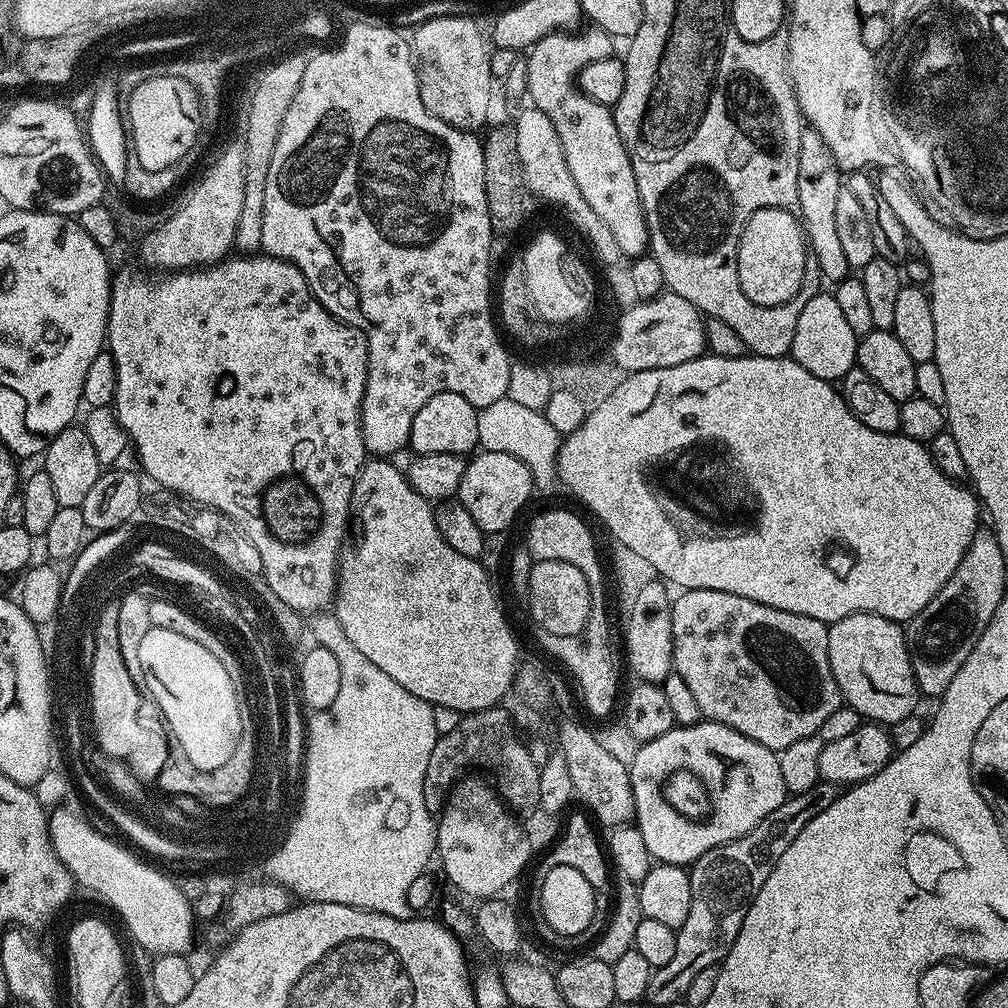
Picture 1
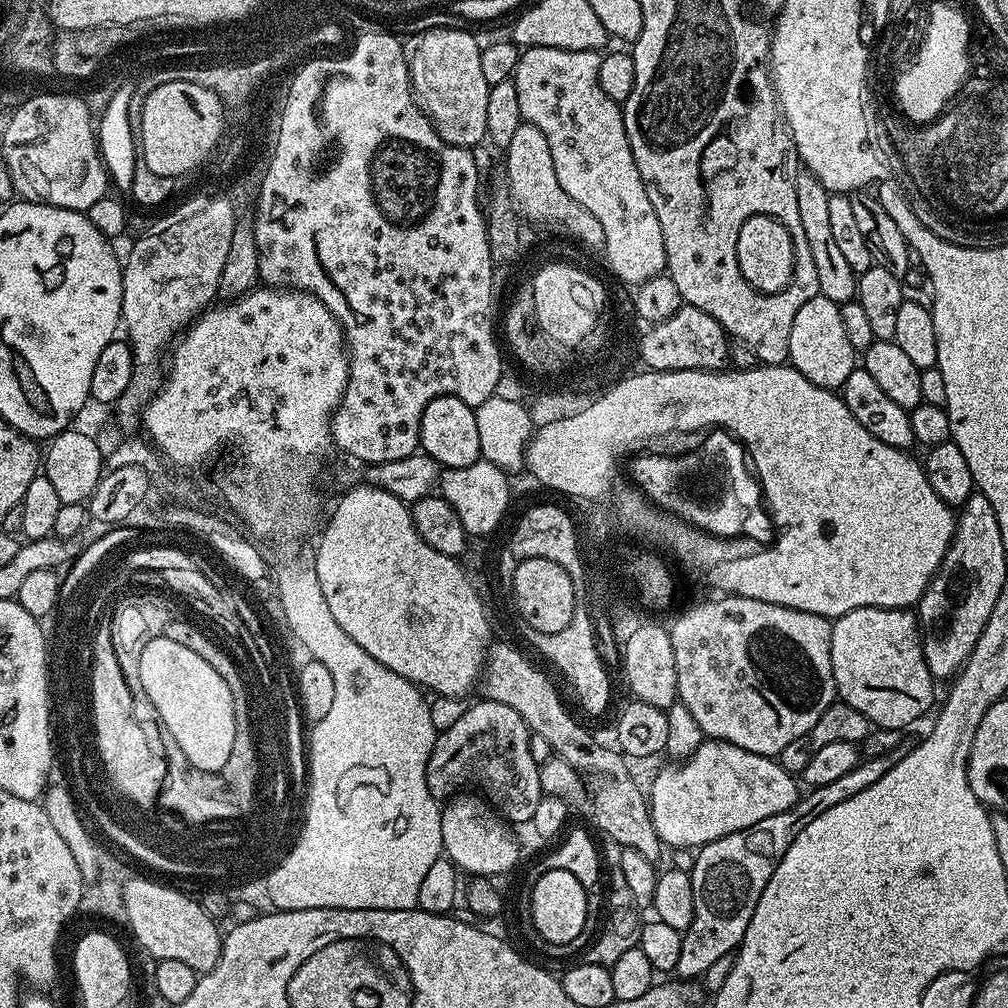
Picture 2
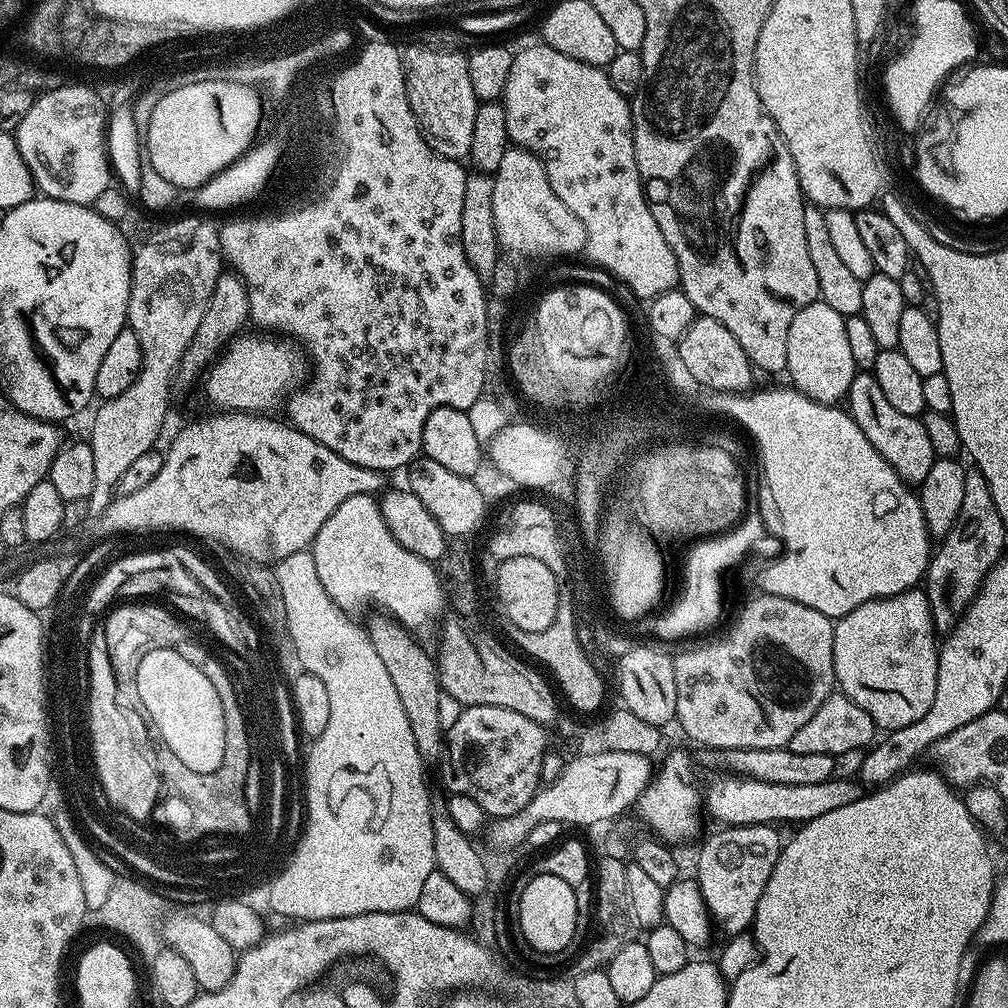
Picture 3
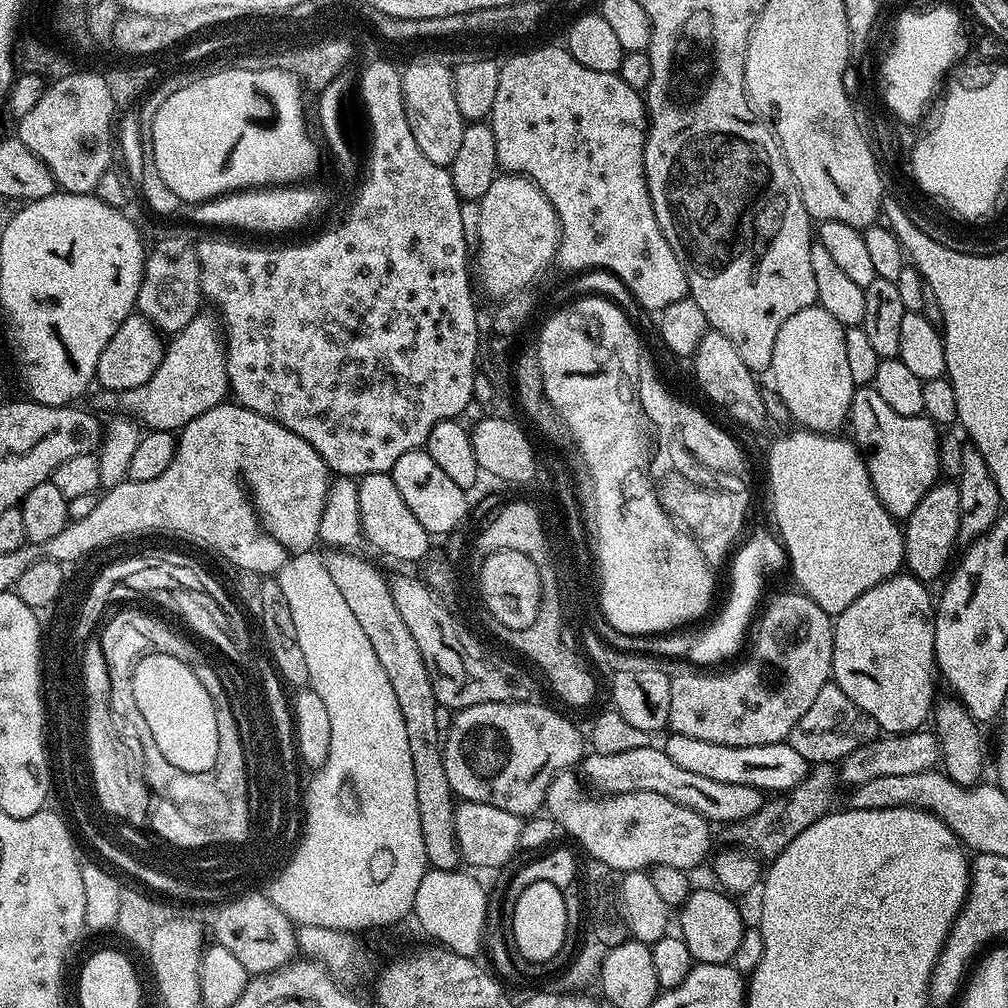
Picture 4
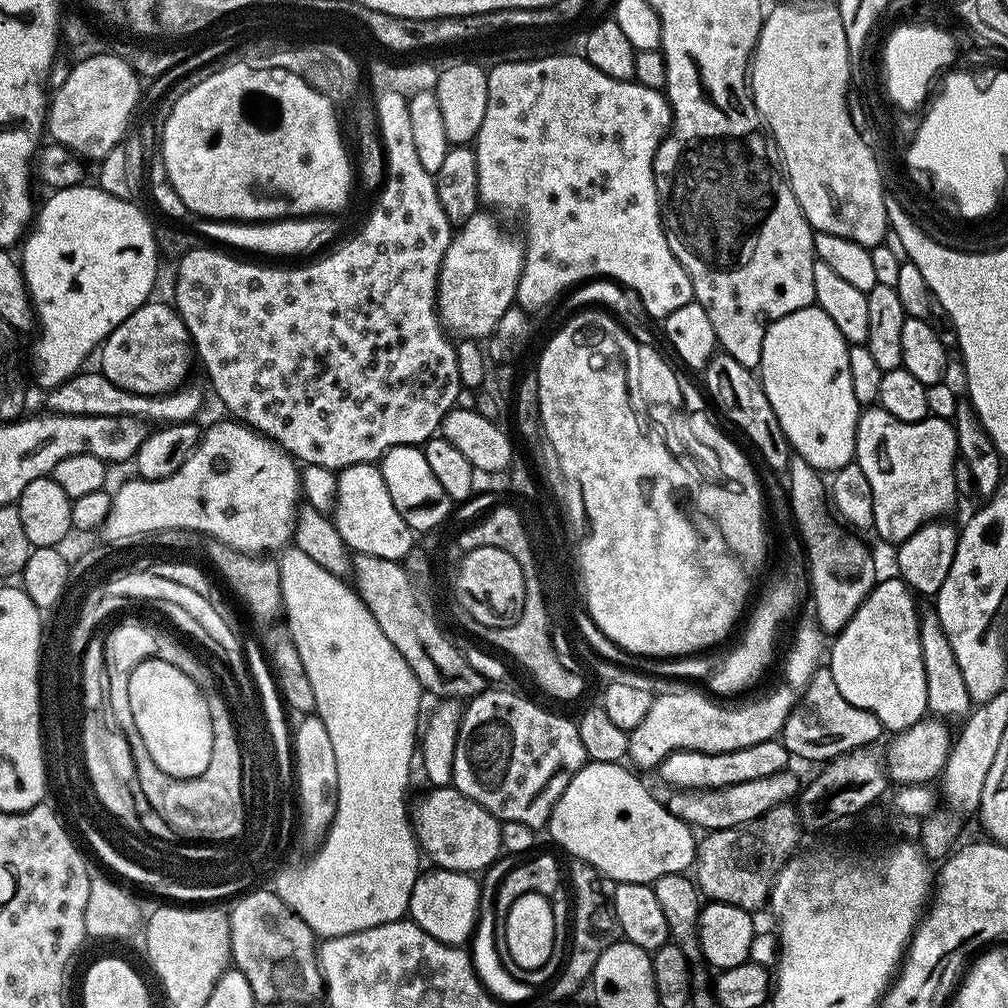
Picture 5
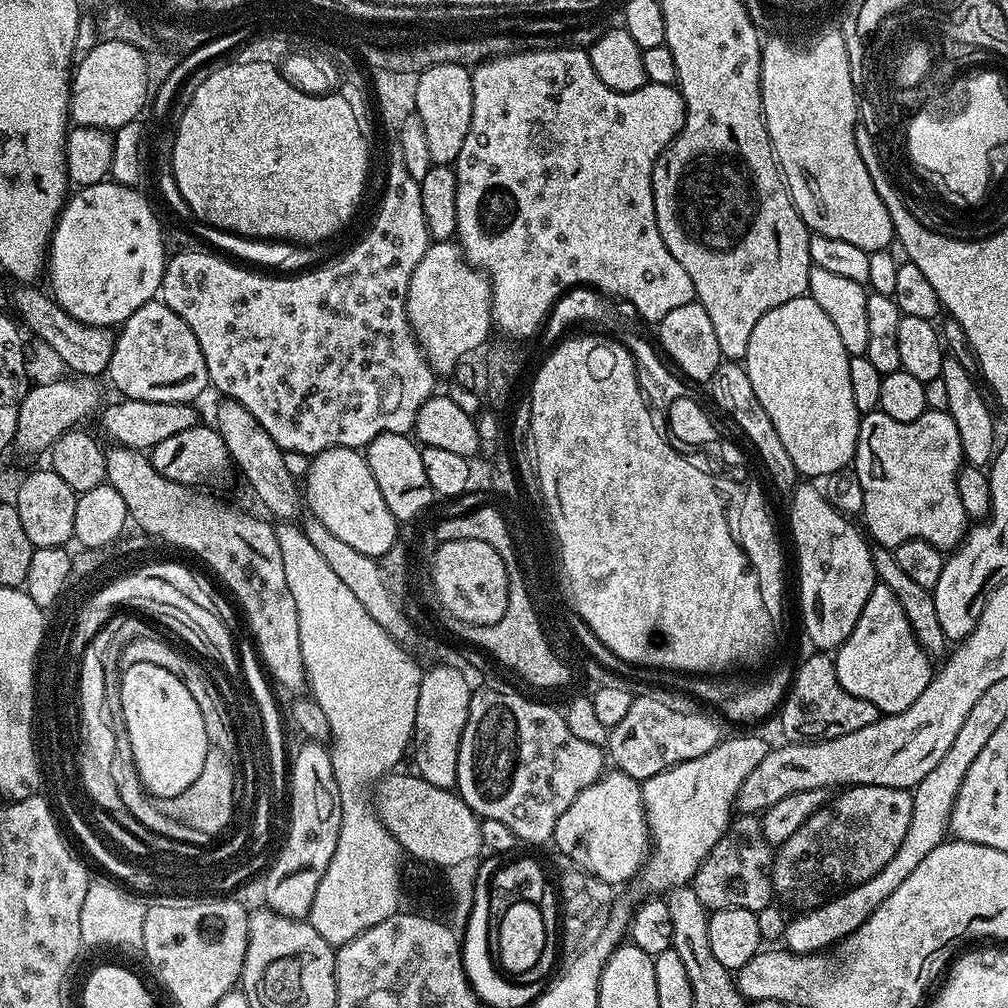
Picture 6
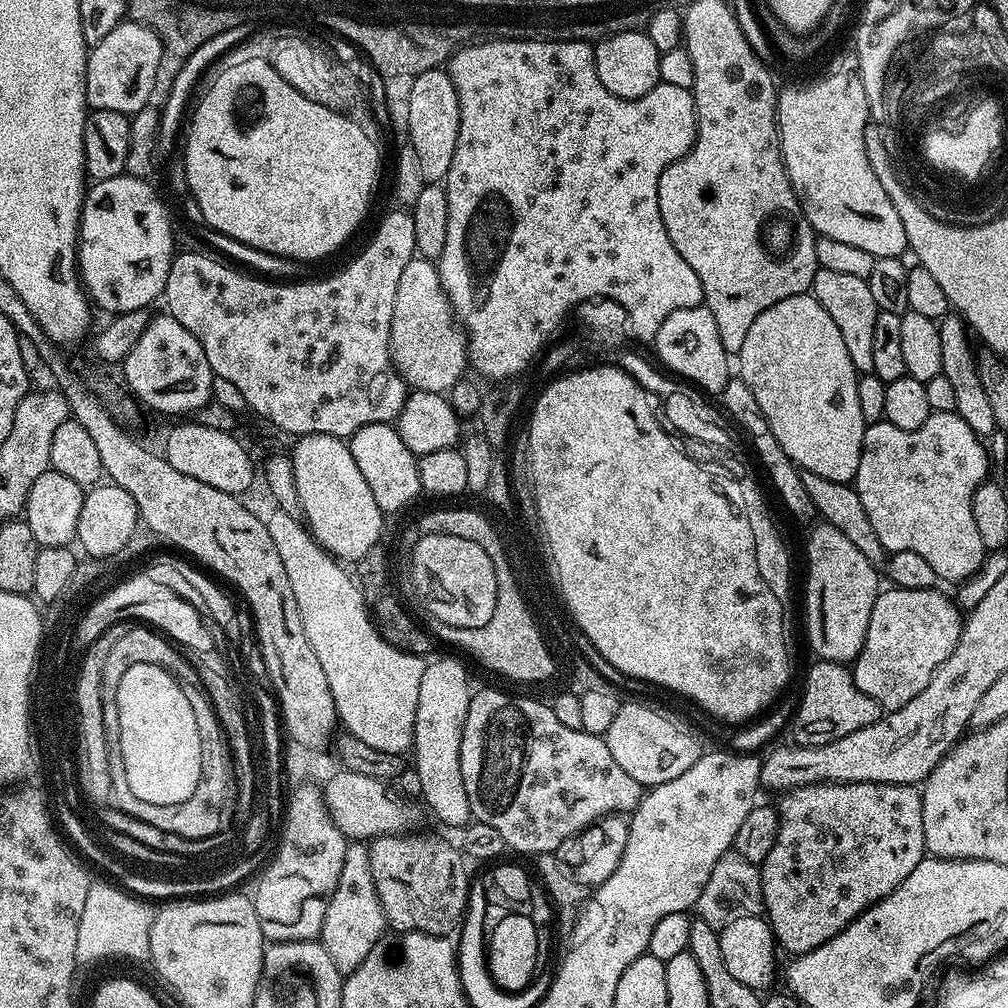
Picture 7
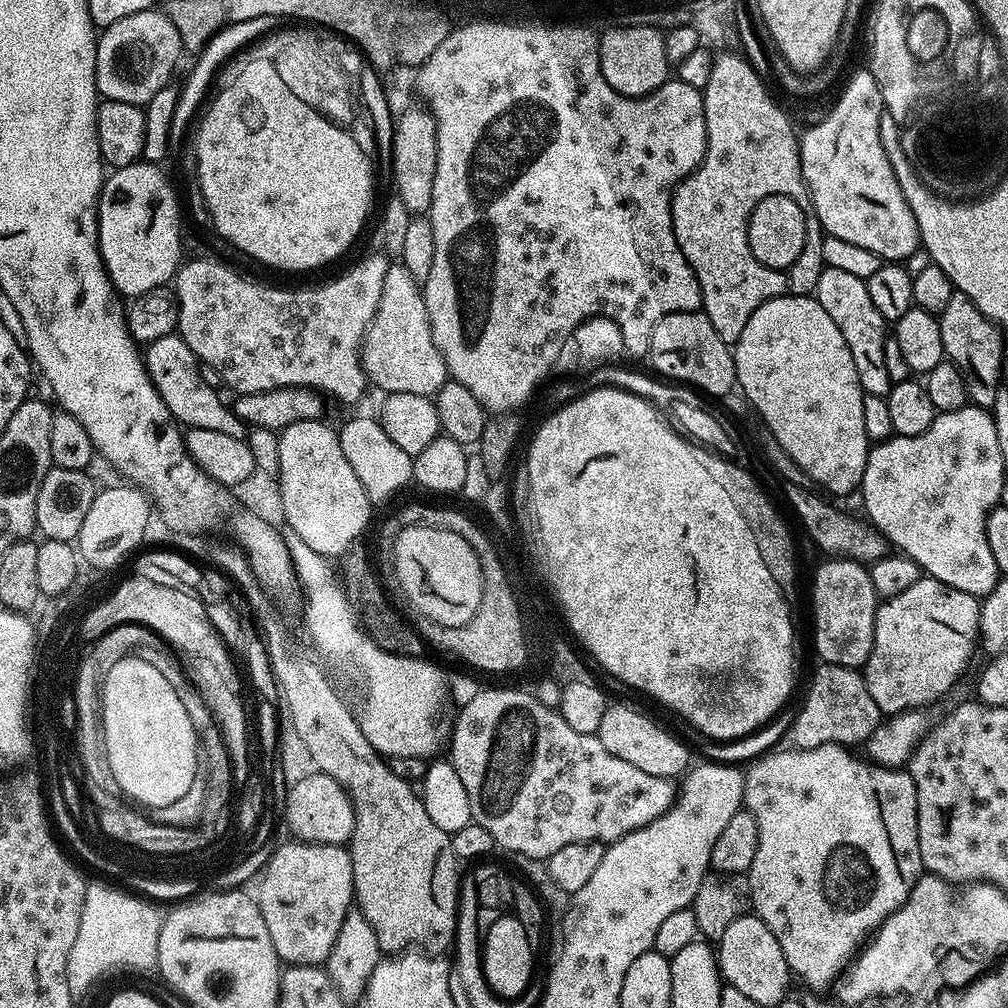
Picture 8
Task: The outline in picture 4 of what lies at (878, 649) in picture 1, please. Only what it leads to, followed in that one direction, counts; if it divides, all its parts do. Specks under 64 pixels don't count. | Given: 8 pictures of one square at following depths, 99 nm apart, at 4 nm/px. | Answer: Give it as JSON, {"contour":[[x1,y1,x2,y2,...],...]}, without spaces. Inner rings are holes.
{"contour":[[911,574,894,575,863,592,834,620,832,680,843,690,846,698,854,702,854,706,874,718,877,729,888,734,903,734,923,729,934,708,932,691,936,688,936,680,938,684,934,650,936,609,934,596,928,593,928,588,929,585,925,581]]}

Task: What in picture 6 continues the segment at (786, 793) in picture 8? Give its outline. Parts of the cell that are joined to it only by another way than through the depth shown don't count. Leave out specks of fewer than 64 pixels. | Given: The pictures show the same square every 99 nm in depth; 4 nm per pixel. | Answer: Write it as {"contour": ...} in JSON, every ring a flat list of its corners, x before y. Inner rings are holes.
{"contour":[[857,784,846,788,837,796,840,797,838,797,837,800,835,797,835,799,831,801,830,806,825,806,821,808,819,812,815,812,798,831,794,834,790,834,790,838,785,844,781,844,775,849,772,862,772,890,779,899,781,896,790,907,796,908,794,910,817,908,820,904,824,903,826,897,833,890,847,890,853,885,862,884,868,879,874,878,874,876,878,874,892,858,894,858,895,852,902,846,903,840,907,838,907,830,910,829,912,812,912,792,909,791,909,789,891,788,890,786,874,786,873,784]]}

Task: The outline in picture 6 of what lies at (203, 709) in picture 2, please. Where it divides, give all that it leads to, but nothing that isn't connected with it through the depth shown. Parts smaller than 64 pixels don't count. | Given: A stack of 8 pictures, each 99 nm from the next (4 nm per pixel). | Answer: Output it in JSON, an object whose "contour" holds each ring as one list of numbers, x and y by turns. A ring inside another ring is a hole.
{"contour":[[143,660,137,664,128,664,123,669,119,686,126,730,130,734,137,774,140,776,143,787,153,797,160,800,182,794,182,790,186,790,190,786,190,782,194,782,194,778,198,778,198,774,202,774,202,766,206,762,207,754,202,710,198,708,198,702,194,700,194,694,191,693,189,685,181,677,170,674,170,670,162,670,162,666,154,666]]}

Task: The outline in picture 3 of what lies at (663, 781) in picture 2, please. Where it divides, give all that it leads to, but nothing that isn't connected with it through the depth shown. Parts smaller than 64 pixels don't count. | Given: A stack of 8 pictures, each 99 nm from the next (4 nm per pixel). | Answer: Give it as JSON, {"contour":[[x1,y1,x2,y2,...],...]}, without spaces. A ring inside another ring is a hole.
{"contour":[[720,774,716,781,708,788,706,804,708,800,708,812,724,826,738,824,770,824,773,826,792,824,791,826,803,826,814,818,822,818,822,814,830,814,830,810,838,810,838,806,850,806,862,794,862,788,855,779,833,778,826,782,814,782,810,786,798,786,797,784,775,784,774,782,762,782,761,780,749,780,747,776,739,774]]}

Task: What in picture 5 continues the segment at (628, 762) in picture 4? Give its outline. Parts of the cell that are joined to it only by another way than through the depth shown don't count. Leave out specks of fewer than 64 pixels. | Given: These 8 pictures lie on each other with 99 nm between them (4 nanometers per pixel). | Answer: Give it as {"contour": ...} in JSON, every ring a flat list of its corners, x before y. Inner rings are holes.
{"contour":[[792,770,766,774,766,778,750,778,750,782,738,782,721,788,682,788,669,791,666,803,670,814,682,818,692,825,693,829,717,832,730,826,742,826,742,822,754,822,766,810,774,806,787,804,797,795,796,776],[793,795,793,796,792,796]]}

